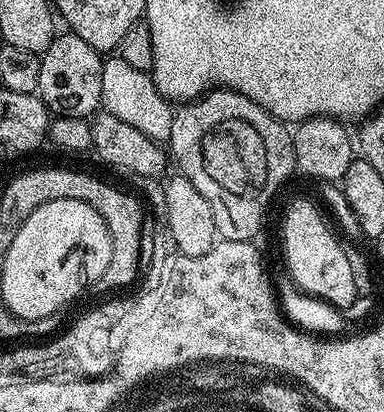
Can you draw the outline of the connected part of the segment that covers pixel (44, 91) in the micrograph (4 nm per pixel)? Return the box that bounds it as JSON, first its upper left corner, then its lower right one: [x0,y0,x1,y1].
[37,32,103,118]

